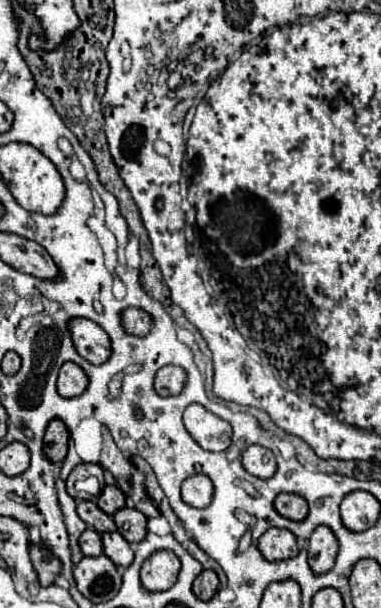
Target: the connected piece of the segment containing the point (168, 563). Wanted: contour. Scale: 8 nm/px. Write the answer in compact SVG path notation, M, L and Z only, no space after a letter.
M158 550L142 564L142 586L152 592L168 590L180 572L178 556L172 550Z

